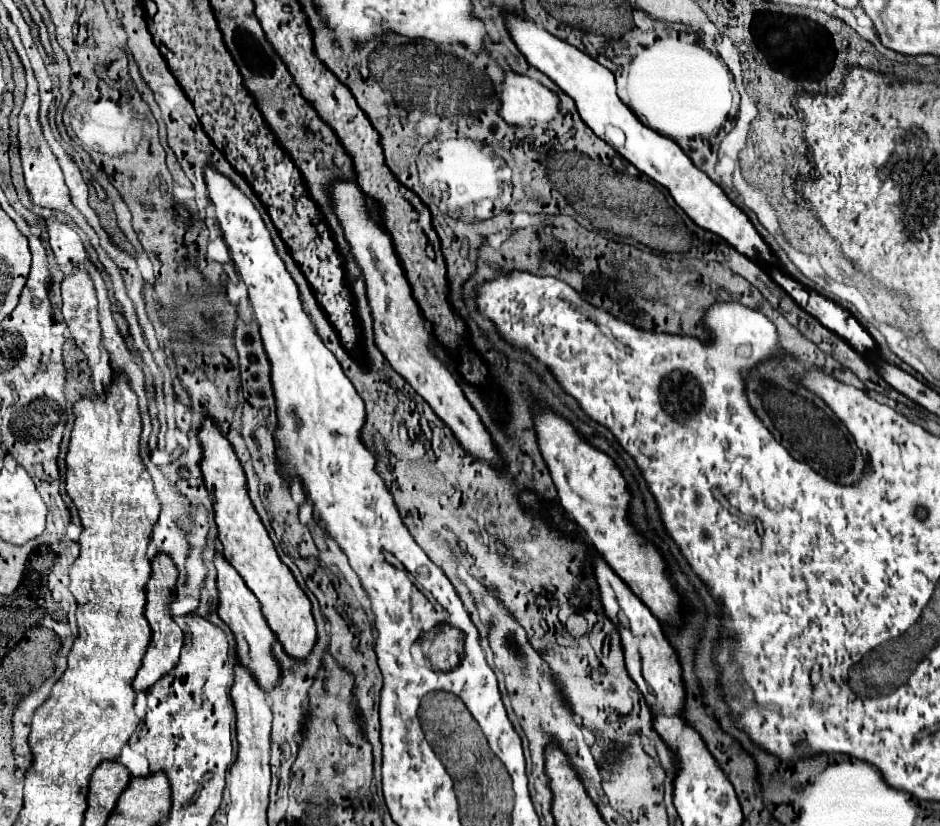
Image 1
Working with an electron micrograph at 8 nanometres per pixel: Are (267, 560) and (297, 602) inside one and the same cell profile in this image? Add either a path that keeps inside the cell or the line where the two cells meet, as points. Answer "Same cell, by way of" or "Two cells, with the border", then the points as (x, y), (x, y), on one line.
Same cell, by way of (283, 582)

